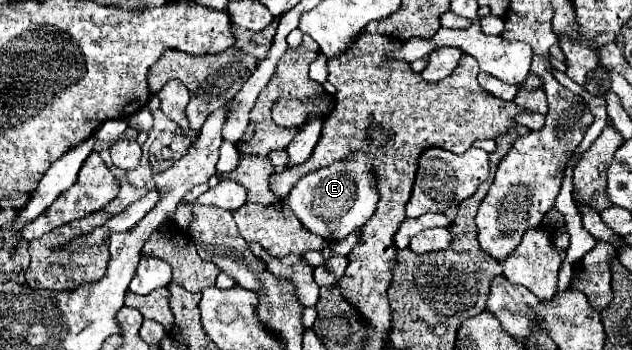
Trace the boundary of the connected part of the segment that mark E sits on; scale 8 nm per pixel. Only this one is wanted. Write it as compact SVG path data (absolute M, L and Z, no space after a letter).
M355 154L349 160L335 162L311 174L305 174L289 192L287 204L301 220L301 224L305 224L305 228L315 236L327 240L328 243L347 238L375 212L377 190L371 172L371 160Z

